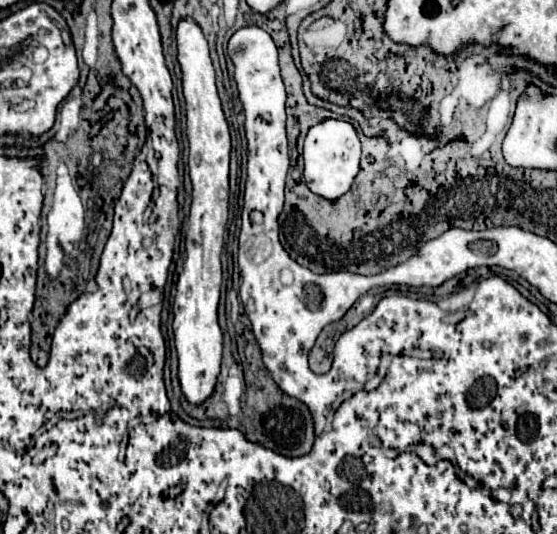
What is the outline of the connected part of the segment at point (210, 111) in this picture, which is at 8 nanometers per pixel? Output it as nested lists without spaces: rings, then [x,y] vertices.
[[[182,20],[176,28],[178,62],[182,66],[182,86],[186,98],[186,134],[190,142],[190,178],[192,206],[186,230],[186,260],[178,276],[178,292],[174,298],[174,342],[178,352],[178,376],[188,402],[204,402],[220,374],[222,334],[218,326],[218,305],[222,285],[221,254],[225,237],[222,234],[228,220],[229,166],[231,136],[218,90],[216,74],[208,54],[208,42],[194,20]]]

